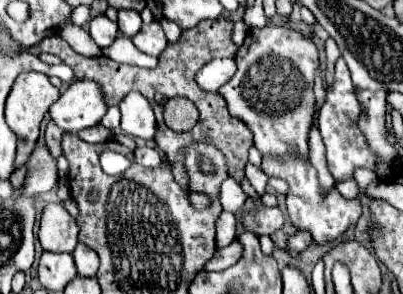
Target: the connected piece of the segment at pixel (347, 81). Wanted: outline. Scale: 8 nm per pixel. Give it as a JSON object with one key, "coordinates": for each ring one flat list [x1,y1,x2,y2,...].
{"coordinates":[[343,58,337,60,335,64,335,86,339,92,327,92,327,102,319,112,317,124,323,136,323,142,327,146,327,164,329,172,333,174,335,180,347,180,353,176,353,170,357,166,365,166,373,170,373,154,367,148,367,142,363,140,363,134,357,128,357,116,361,112,361,106,357,102,355,92,347,92,351,88,351,76,347,70,347,64]]}

